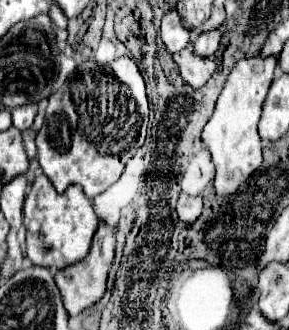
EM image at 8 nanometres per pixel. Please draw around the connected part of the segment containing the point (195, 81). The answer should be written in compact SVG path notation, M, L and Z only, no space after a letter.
M193 46L185 48L185 52L177 52L177 56L173 56L173 60L179 64L181 76L191 88L205 86L217 68L211 58L201 58L201 56L193 54Z

